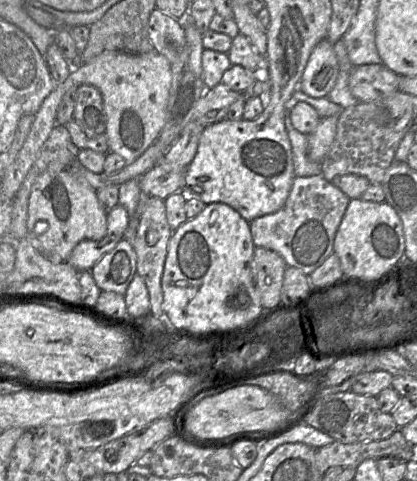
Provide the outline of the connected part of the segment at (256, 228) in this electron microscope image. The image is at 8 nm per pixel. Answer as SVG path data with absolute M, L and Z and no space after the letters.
M321 174L308 177L295 176L284 206L274 213L257 217L249 222L253 243L255 247L266 248L278 253L287 266L296 267L309 276L333 253L335 234L349 200L341 190L332 182L324 179Z

